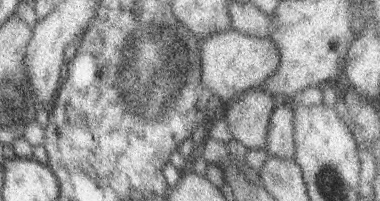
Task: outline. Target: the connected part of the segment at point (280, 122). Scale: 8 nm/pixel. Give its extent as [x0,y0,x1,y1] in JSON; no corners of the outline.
[264,101,293,159]

